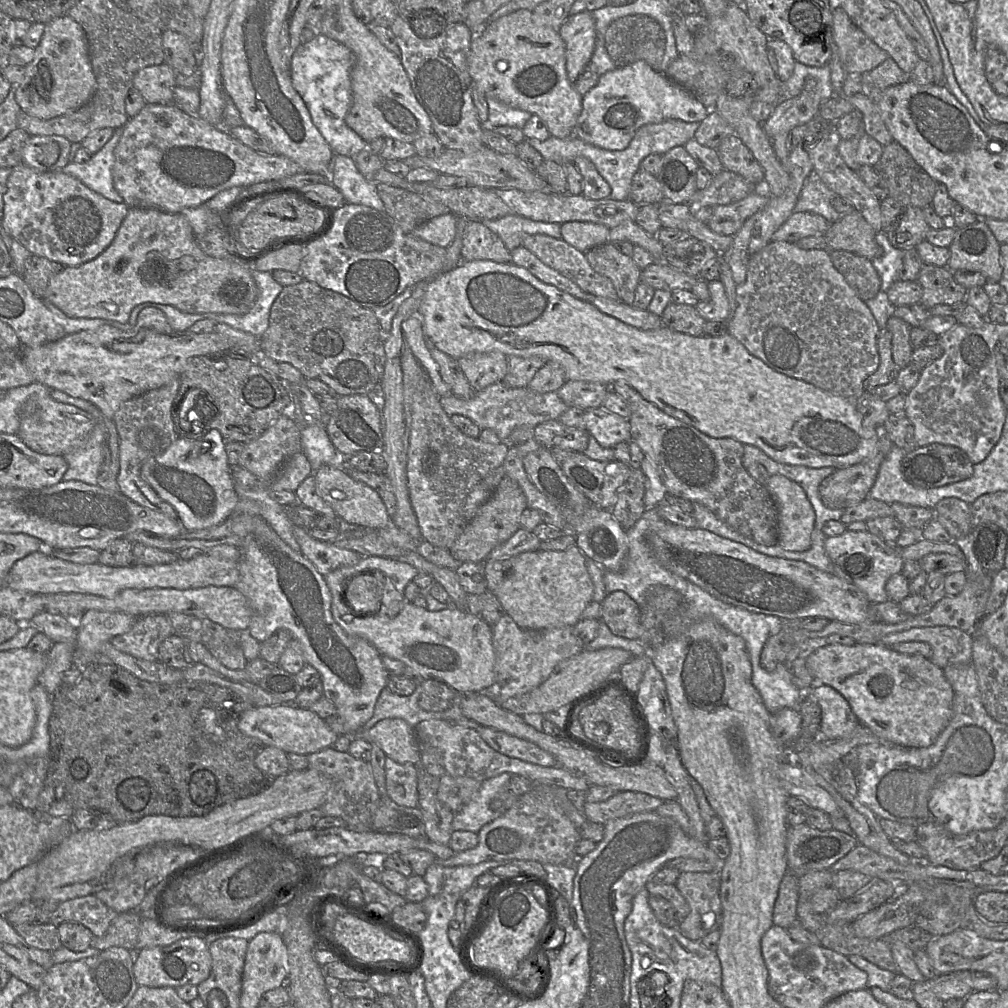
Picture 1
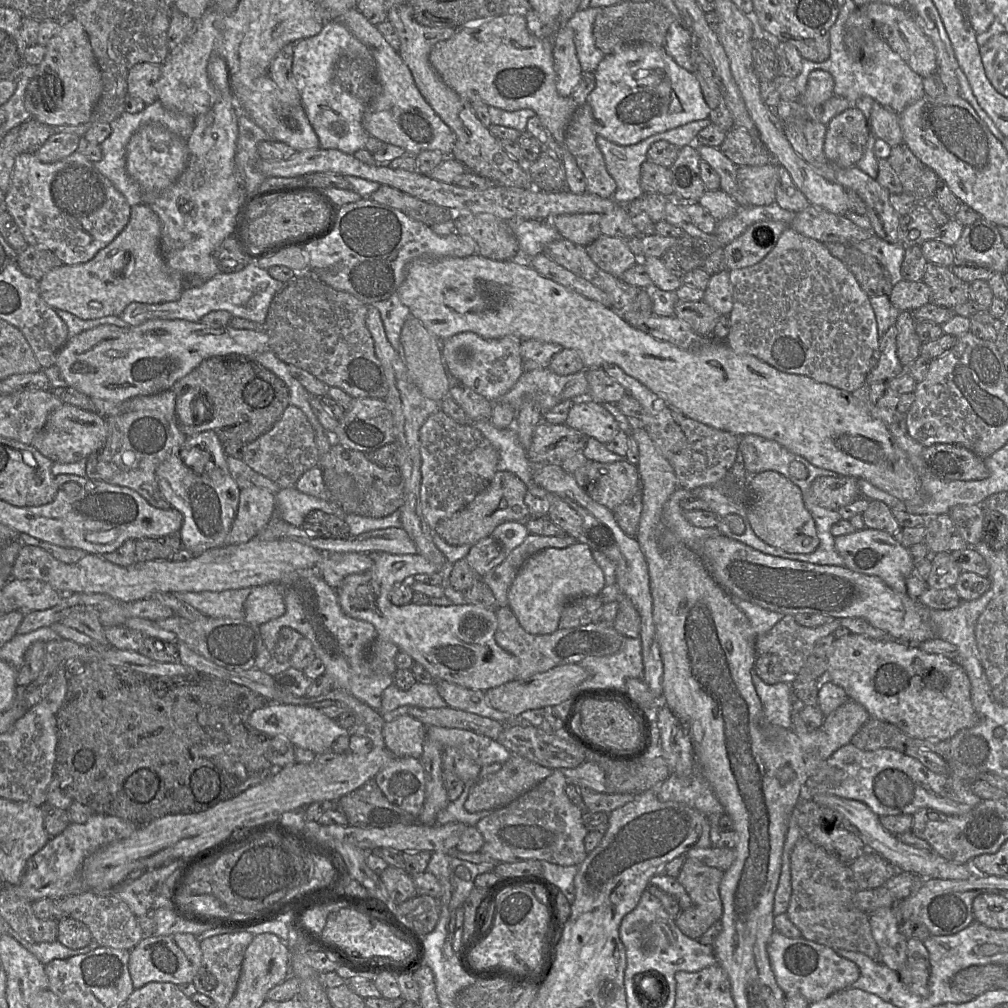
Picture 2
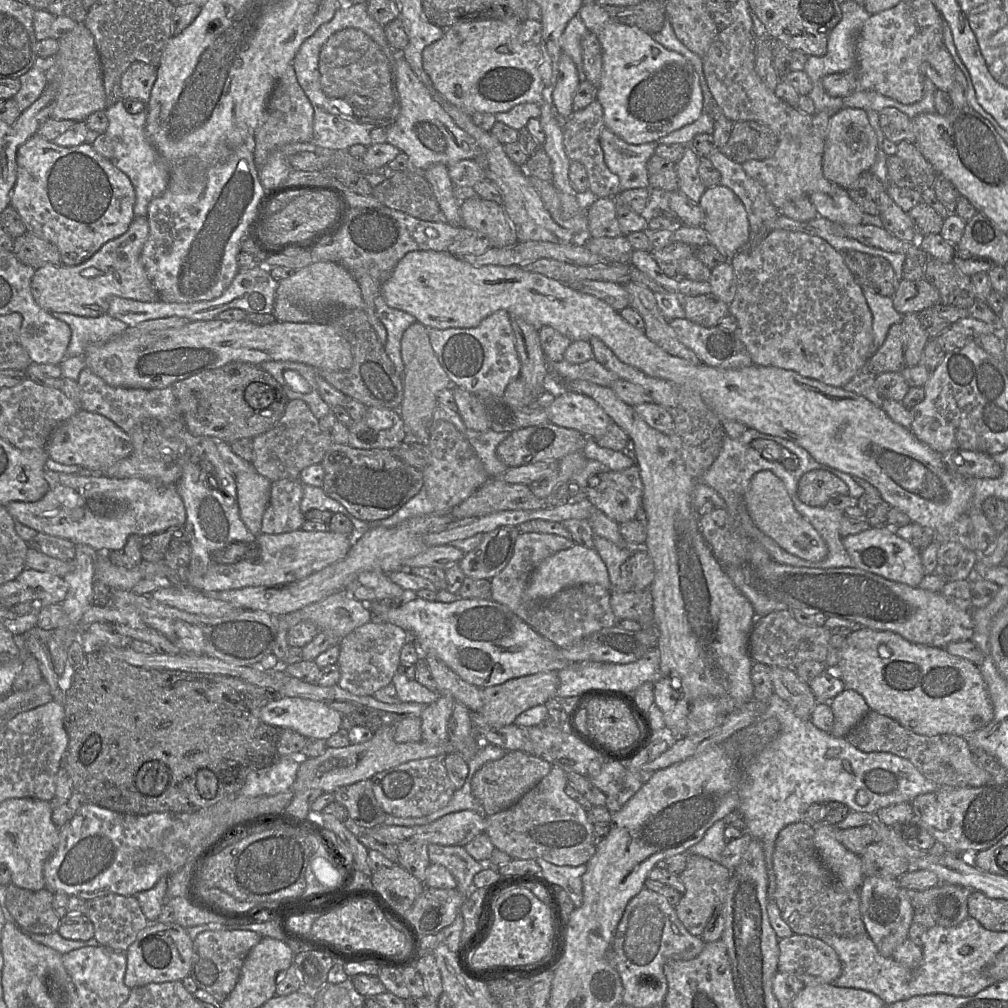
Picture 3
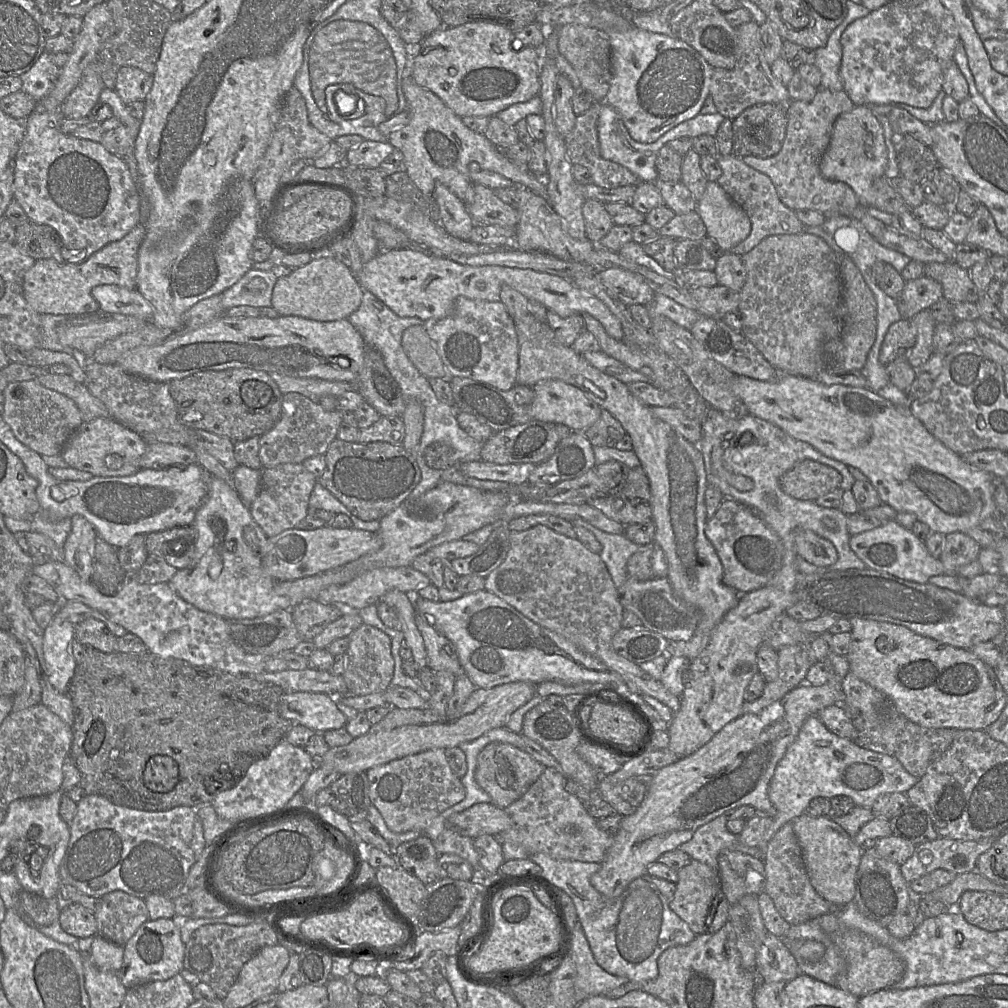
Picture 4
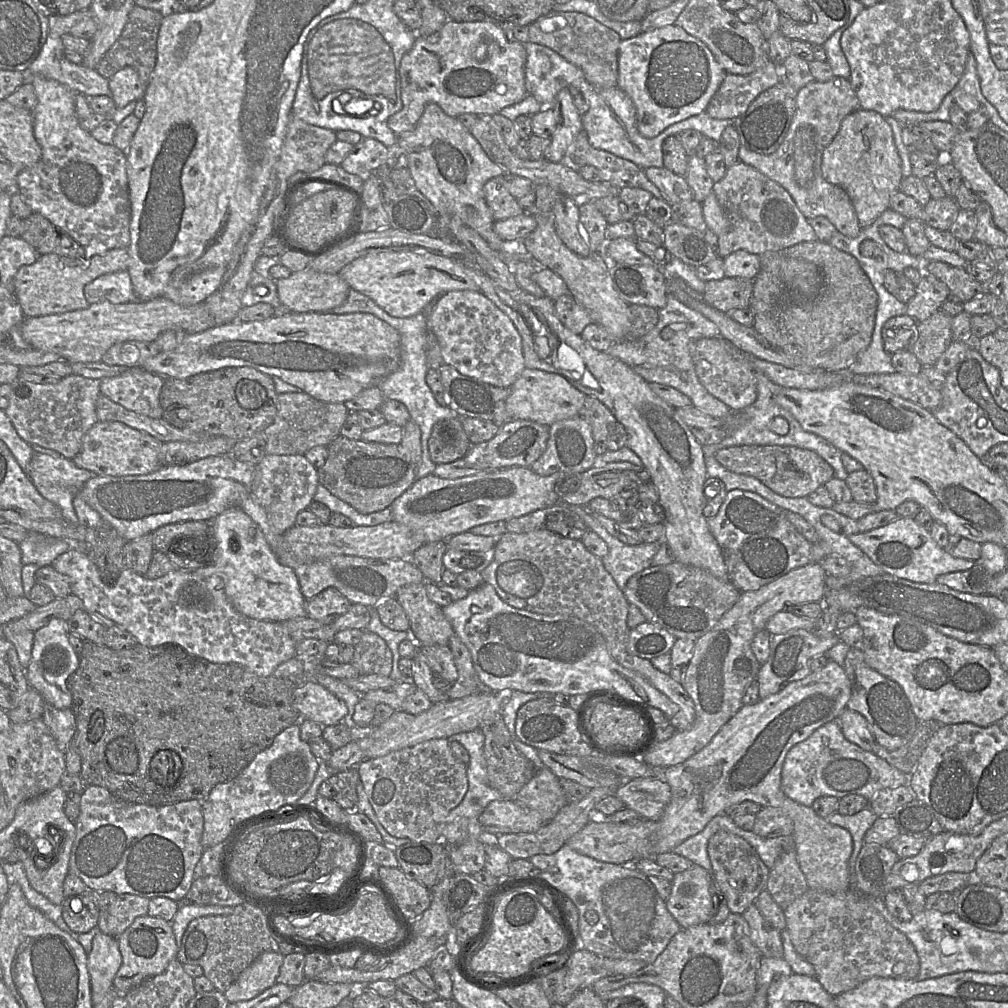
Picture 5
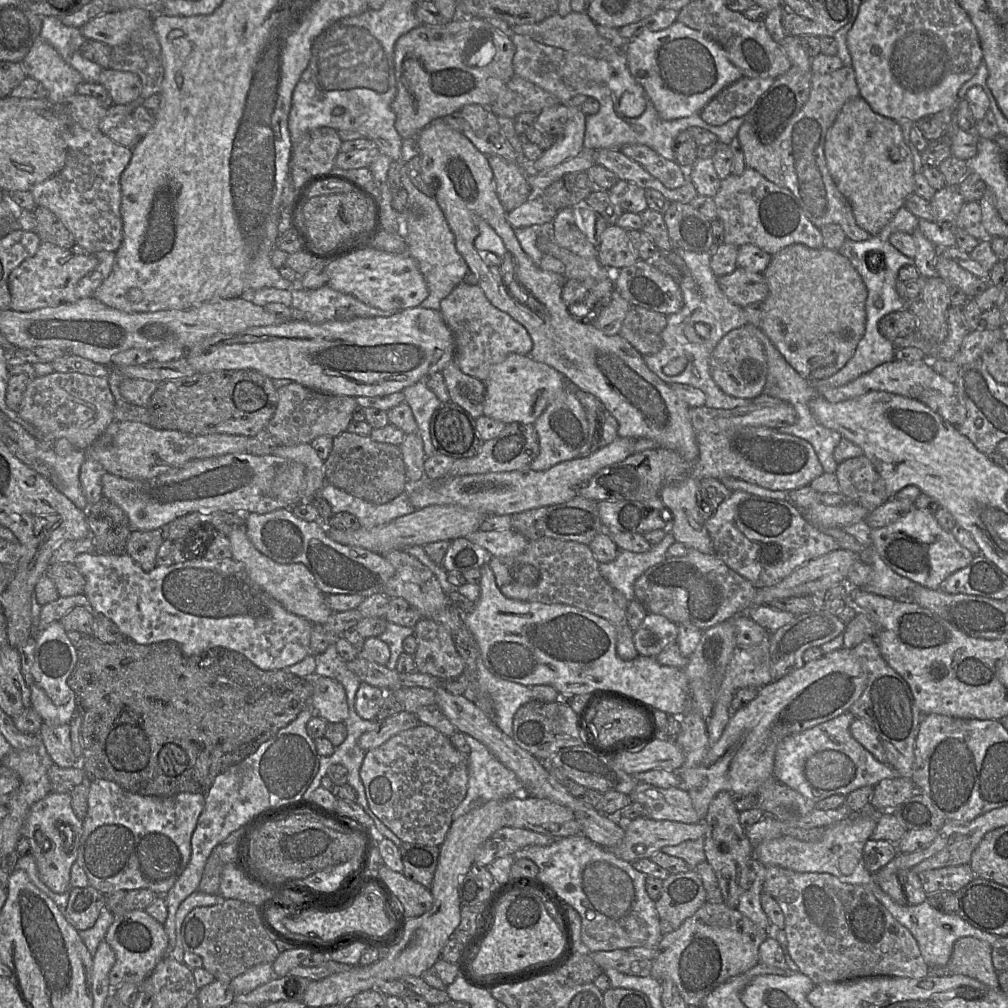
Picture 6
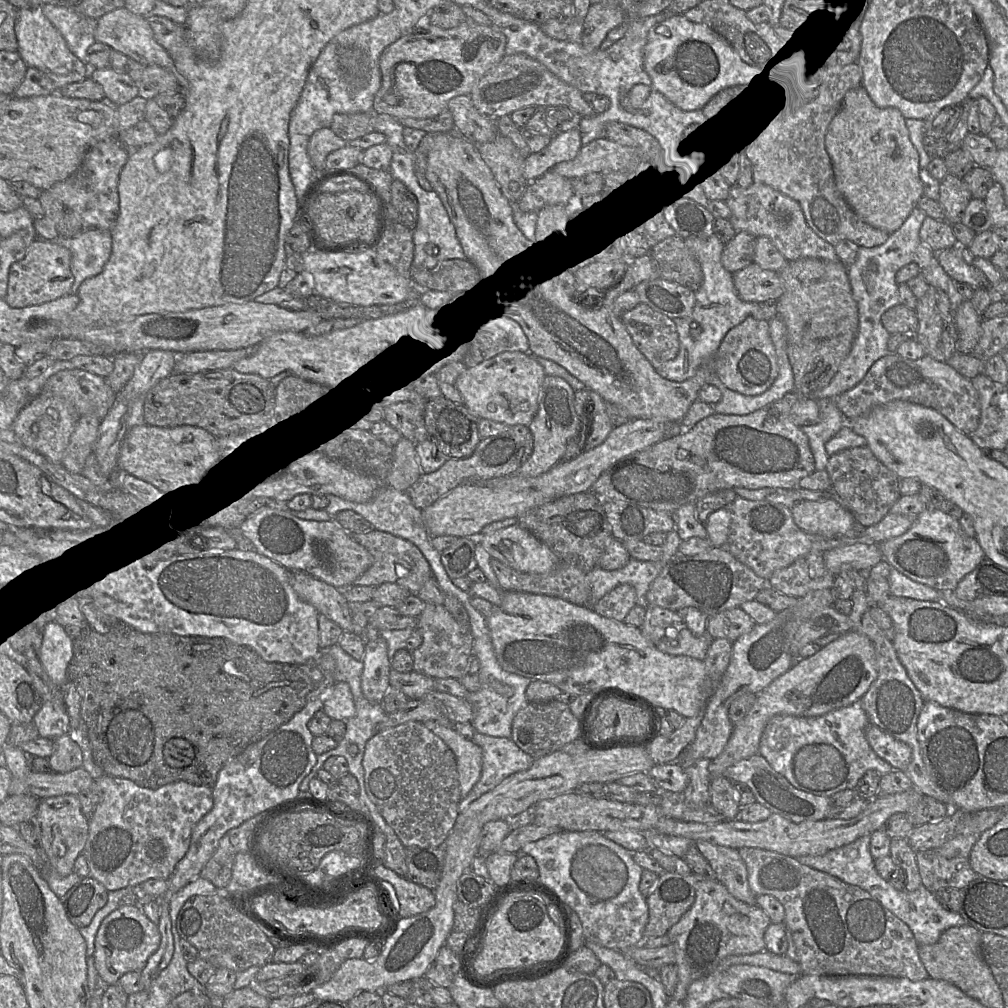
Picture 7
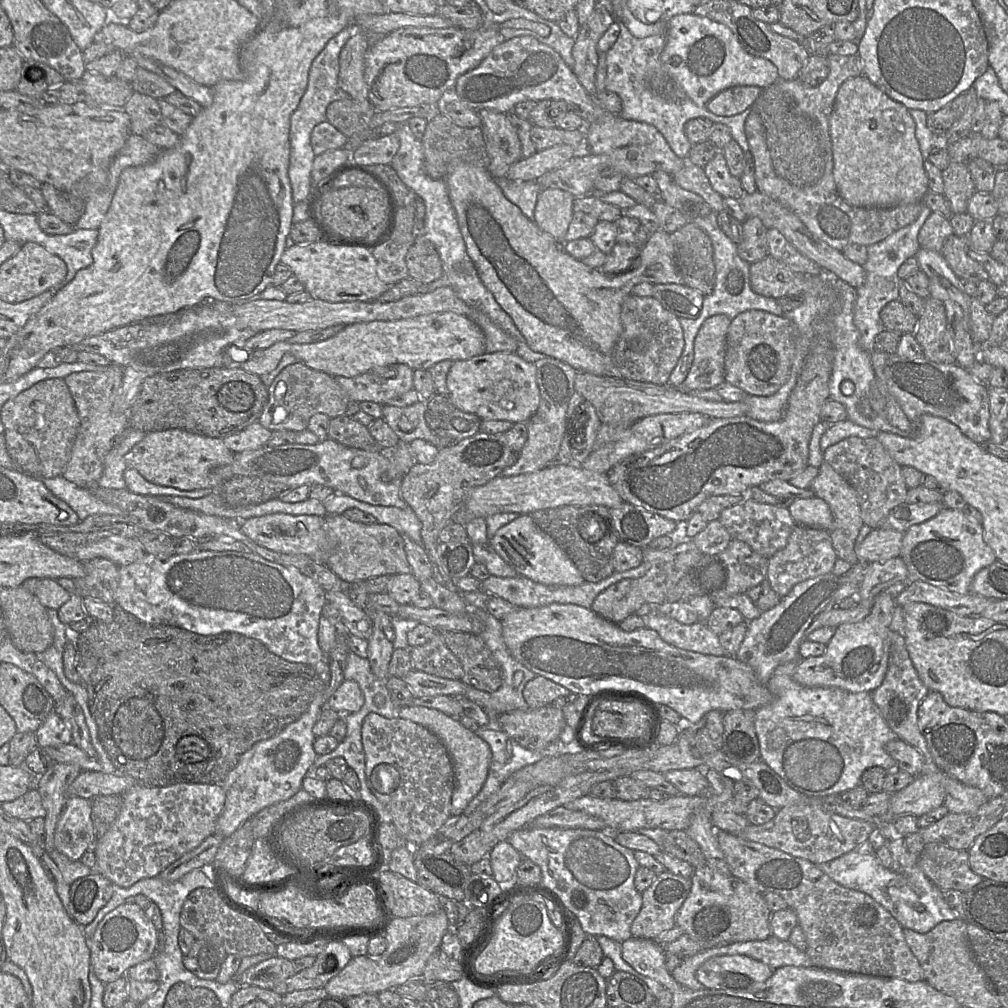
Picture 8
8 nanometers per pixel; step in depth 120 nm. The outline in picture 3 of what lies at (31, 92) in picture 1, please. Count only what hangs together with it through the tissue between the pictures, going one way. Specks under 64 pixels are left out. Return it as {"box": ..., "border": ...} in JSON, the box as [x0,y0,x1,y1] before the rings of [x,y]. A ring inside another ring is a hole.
{"box":[45,23,107,122],"border":[[[77,23],[69,33],[58,39],[58,42],[59,49],[54,56],[55,66],[45,71],[48,83],[59,79],[59,94],[51,118],[85,122],[92,113],[107,108],[103,70],[94,38],[83,23]]]}

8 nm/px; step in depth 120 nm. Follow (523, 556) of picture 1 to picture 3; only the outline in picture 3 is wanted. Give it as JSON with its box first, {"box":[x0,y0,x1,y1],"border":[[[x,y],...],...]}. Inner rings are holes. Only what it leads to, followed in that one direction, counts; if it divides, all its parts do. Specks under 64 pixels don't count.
{"box":[527,544,611,602],"border":[[[574,544],[545,559],[532,573],[527,587],[527,602],[543,602],[559,591],[582,584],[596,584],[611,589],[607,568],[594,548]]]}

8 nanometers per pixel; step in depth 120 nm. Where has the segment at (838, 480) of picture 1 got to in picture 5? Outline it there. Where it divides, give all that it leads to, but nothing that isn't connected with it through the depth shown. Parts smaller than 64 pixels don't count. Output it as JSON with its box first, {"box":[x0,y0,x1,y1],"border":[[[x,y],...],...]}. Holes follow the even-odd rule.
{"box":[715,446,835,498],"border":[[[732,446],[719,450],[715,458],[726,469],[753,476],[775,493],[789,498],[807,497],[835,477],[834,469],[815,451],[794,446]]]}

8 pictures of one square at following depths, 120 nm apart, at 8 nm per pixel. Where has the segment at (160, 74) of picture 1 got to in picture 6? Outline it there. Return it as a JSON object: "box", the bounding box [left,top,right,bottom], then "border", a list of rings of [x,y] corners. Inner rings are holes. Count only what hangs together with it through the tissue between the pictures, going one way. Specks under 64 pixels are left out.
{"box":[98,69,141,105],"border":[[[103,69],[98,83],[107,90],[114,105],[130,104],[141,94],[141,80],[131,72]]]}

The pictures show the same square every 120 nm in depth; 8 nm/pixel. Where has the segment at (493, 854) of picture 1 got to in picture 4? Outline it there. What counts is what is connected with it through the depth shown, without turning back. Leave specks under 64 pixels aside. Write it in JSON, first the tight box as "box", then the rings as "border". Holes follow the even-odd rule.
{"box":[493,767,613,863],"border":[[[546,767],[525,793],[505,808],[511,826],[493,835],[495,839],[501,845],[518,844],[529,856],[544,853],[559,860],[602,863],[613,844],[613,836],[601,830],[588,807],[565,790],[566,781],[567,778],[561,772]]]}

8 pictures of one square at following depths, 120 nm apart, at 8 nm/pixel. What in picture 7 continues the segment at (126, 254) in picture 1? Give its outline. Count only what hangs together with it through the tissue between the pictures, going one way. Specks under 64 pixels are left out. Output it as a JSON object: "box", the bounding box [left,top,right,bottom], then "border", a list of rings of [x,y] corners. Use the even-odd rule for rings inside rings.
{"box":[4,239,73,308],"border":[[[35,239],[23,259],[9,269],[7,293],[4,301],[11,308],[39,305],[69,294],[73,284],[70,251],[51,240]]]}

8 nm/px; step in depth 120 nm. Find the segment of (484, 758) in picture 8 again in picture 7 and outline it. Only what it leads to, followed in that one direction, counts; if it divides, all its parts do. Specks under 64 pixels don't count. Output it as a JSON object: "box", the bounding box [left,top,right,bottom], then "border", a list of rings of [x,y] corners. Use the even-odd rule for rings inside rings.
{"box":[423,720,482,799],"border":[[[428,720],[423,724],[435,735],[440,737],[454,753],[462,799],[480,779],[482,749],[472,740],[459,734],[454,729],[454,724],[453,727],[446,727],[435,720]]]}

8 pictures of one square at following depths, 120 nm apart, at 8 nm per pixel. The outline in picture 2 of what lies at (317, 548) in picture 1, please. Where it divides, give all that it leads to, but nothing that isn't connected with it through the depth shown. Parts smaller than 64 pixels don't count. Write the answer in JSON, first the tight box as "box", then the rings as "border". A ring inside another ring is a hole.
{"box":[315,552,374,589],"border":[[[322,552],[315,569],[327,584],[336,589],[346,576],[365,573],[373,565],[374,561],[367,553]]]}

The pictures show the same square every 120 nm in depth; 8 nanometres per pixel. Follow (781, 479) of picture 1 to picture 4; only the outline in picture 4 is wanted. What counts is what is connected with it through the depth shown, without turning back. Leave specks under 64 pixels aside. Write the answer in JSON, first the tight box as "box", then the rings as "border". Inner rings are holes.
{"box":[794,530,838,567],"border":[[[796,530],[794,541],[798,556],[810,564],[828,567],[838,560],[833,544],[811,530]]]}

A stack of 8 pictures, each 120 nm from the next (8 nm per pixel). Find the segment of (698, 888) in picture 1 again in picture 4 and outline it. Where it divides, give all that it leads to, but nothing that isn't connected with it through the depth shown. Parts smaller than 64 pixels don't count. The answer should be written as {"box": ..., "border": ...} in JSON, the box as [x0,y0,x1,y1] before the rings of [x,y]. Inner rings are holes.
{"box":[669,859,721,935],"border":[[[695,859],[678,872],[676,891],[669,908],[695,935],[705,932],[706,918],[715,896],[721,891],[716,869]]]}

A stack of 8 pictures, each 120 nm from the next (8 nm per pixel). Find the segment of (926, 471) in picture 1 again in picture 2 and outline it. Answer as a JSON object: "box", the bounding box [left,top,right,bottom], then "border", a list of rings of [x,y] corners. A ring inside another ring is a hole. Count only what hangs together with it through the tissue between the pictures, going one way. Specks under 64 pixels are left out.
{"box":[922,443,989,480],"border":[[[936,443],[924,447],[922,457],[929,472],[943,480],[983,480],[989,476],[984,460],[962,445]]]}

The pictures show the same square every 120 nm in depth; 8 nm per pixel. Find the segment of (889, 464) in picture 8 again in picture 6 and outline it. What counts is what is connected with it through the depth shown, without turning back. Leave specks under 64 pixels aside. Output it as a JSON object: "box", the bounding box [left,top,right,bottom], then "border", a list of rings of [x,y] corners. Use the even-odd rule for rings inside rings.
{"box":[835,454,890,513],"border":[[[863,454],[839,463],[835,475],[840,493],[870,513],[890,499],[884,480]]]}

